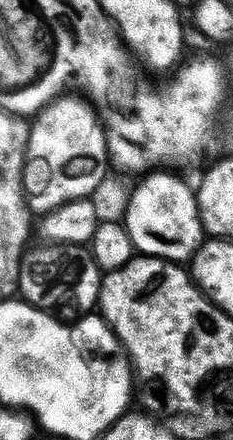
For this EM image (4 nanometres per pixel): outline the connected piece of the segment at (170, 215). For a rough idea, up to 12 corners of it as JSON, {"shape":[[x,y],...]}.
{"shape":[[133,187],[139,255],[186,264],[204,241],[198,195]]}

